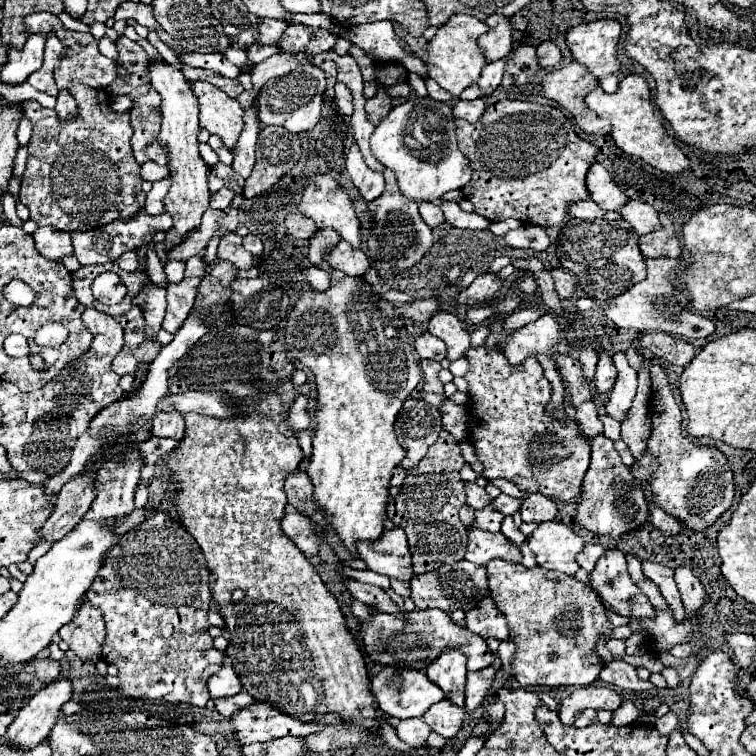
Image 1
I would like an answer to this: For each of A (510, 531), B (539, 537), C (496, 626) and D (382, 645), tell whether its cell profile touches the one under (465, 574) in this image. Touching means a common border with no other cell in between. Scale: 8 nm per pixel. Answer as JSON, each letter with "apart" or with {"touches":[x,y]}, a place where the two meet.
{"A":"apart","B":"apart","C":{"touches":[477,603]},"D":{"touches":[434,608]}}

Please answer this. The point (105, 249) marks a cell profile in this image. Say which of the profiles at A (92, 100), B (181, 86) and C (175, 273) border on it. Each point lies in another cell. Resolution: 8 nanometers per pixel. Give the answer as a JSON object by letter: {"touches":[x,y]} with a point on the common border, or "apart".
{"A":{"touches":[107,223]},"B":{"touches":[172,220]},"C":"apart"}

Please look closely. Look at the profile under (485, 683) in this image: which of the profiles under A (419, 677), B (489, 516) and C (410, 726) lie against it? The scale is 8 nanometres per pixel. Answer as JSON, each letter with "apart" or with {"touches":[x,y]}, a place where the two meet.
{"A":"apart","B":"apart","C":"apart"}

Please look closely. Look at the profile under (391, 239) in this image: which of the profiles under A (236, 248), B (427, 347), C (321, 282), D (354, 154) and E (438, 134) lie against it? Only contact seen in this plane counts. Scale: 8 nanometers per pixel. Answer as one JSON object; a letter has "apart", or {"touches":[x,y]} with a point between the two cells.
{"A":"apart","B":"apart","C":"apart","D":{"touches":[383,189]},"E":{"touches":[398,186]}}

